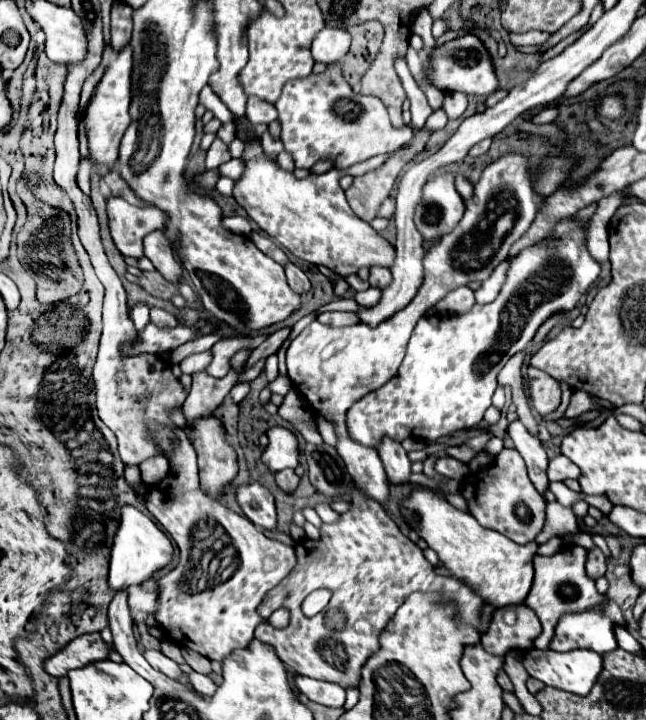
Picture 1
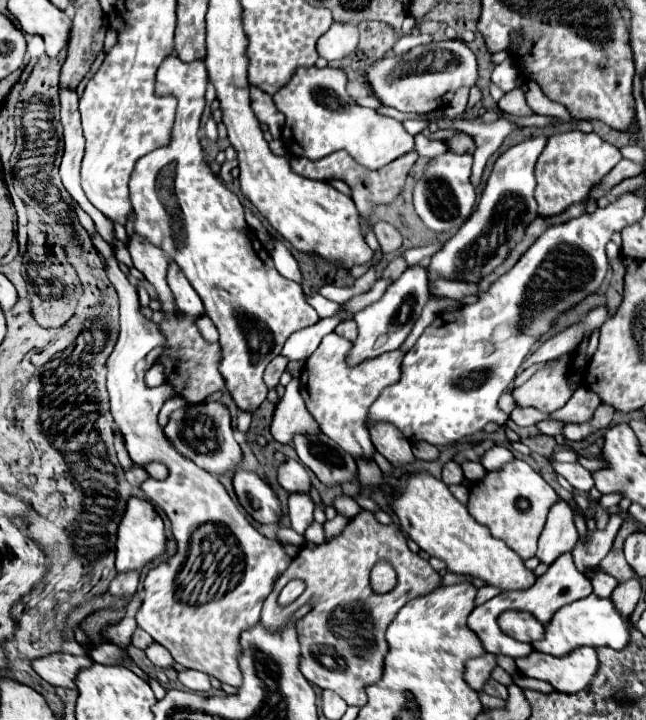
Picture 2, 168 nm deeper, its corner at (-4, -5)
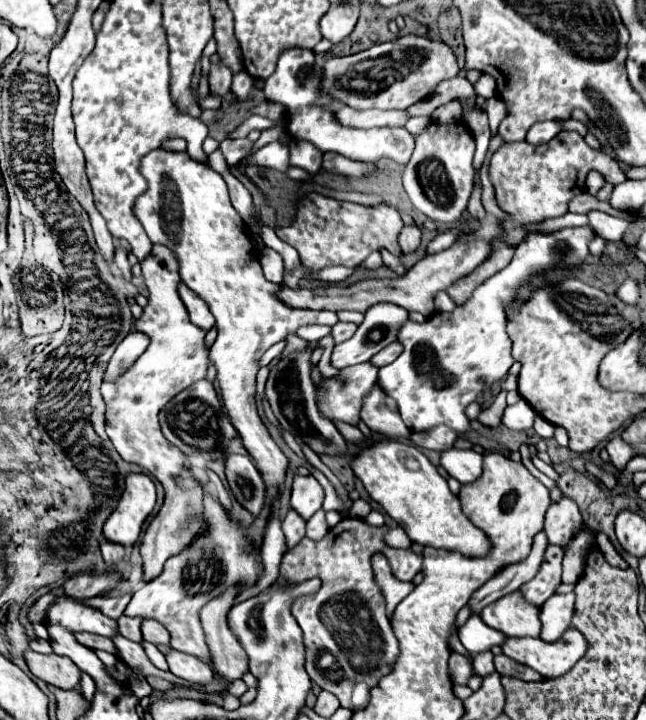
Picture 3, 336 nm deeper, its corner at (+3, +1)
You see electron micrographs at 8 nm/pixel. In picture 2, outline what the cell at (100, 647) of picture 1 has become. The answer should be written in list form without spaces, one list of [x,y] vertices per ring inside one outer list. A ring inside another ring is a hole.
[[[52,653],[32,661],[32,669],[44,681],[48,681],[54,687],[66,687],[66,689],[74,685],[78,671],[86,665],[92,665],[92,659],[88,659],[86,655],[76,657],[70,653]]]

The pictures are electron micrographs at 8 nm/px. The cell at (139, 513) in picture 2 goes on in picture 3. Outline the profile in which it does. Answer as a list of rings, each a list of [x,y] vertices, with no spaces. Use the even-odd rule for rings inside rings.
[[[131,473],[125,481],[125,491],[117,509],[111,513],[103,525],[103,535],[111,543],[133,545],[141,531],[145,519],[155,507],[155,485],[145,473]]]

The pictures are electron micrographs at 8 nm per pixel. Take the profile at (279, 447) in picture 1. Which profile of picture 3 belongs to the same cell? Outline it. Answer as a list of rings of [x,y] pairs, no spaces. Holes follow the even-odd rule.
[[[293,475],[291,485],[291,507],[303,517],[309,519],[315,511],[321,509],[323,489],[313,475]]]

